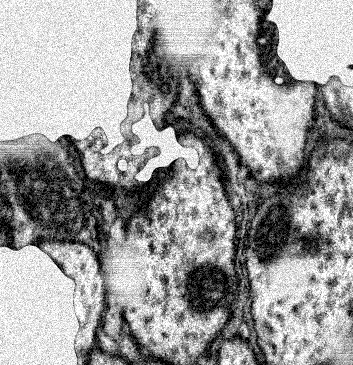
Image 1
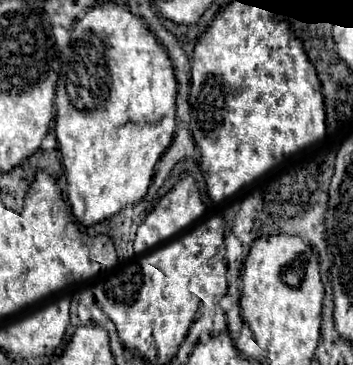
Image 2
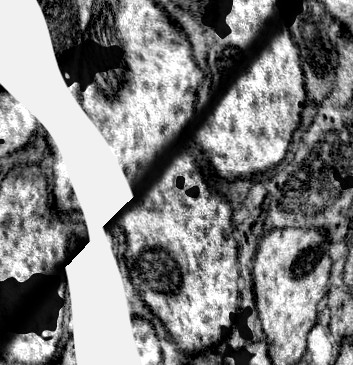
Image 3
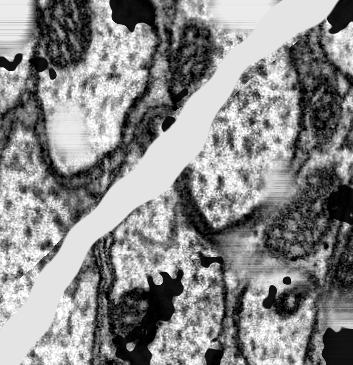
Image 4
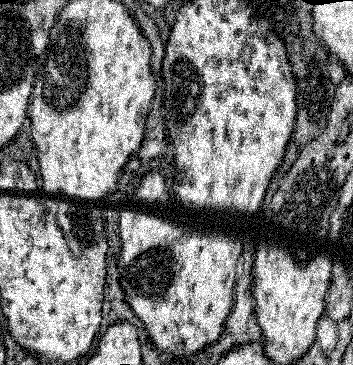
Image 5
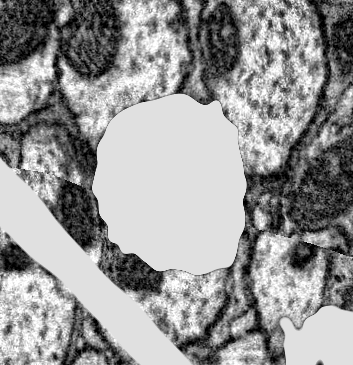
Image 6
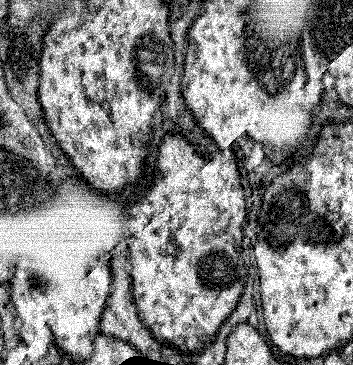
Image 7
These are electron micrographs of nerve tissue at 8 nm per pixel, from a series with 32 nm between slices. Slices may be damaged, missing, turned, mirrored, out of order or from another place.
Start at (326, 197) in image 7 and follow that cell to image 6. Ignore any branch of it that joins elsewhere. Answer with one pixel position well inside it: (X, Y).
(19, 265)

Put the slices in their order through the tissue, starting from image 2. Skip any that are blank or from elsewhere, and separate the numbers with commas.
2, 4, 5, 3, 1, 6, 7

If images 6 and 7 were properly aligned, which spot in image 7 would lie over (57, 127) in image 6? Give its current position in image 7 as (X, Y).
(333, 129)

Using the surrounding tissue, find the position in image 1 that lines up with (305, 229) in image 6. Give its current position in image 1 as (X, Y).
(71, 237)

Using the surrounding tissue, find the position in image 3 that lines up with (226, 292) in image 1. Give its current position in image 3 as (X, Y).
(140, 271)

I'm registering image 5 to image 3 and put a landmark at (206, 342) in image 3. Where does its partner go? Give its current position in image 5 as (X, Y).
(190, 343)

